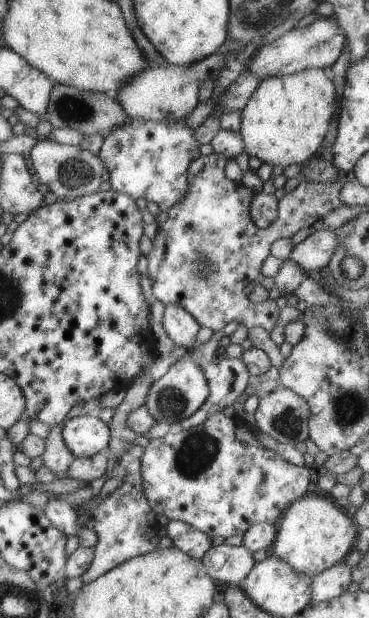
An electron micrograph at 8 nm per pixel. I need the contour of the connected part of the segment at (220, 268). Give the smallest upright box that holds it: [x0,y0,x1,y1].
[147,153,344,334]

